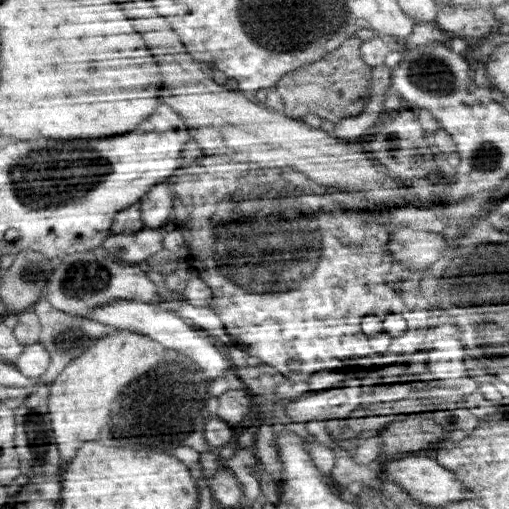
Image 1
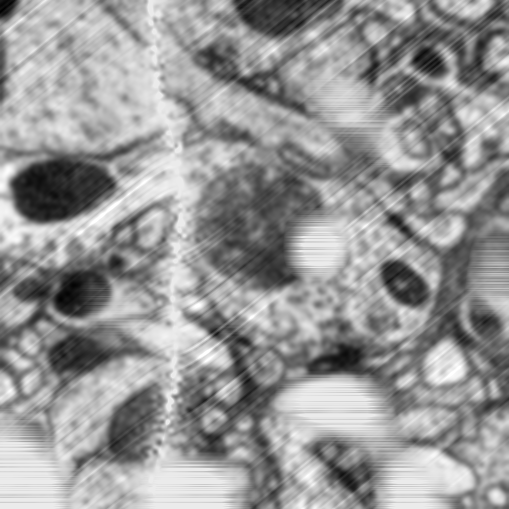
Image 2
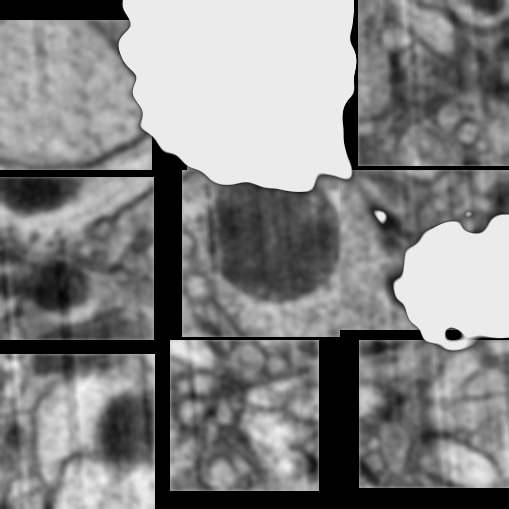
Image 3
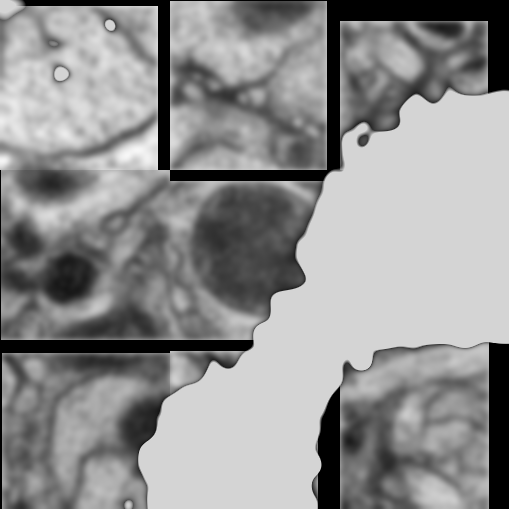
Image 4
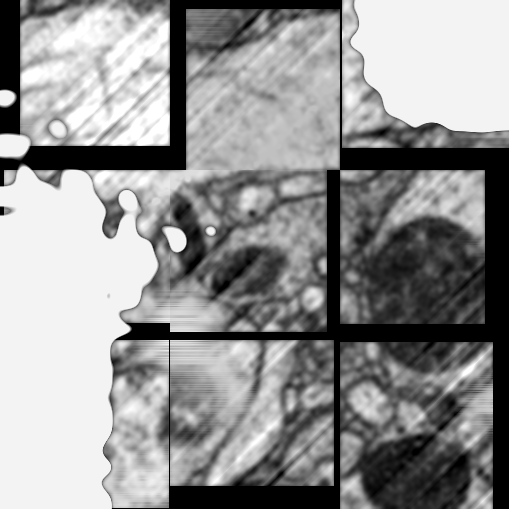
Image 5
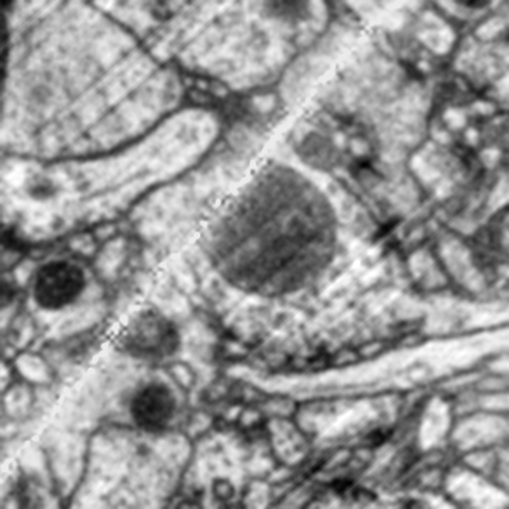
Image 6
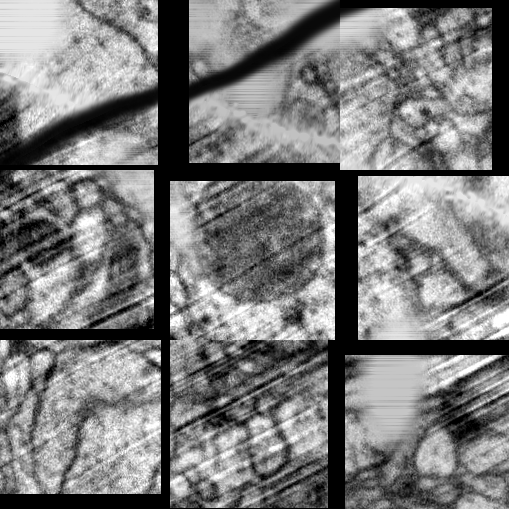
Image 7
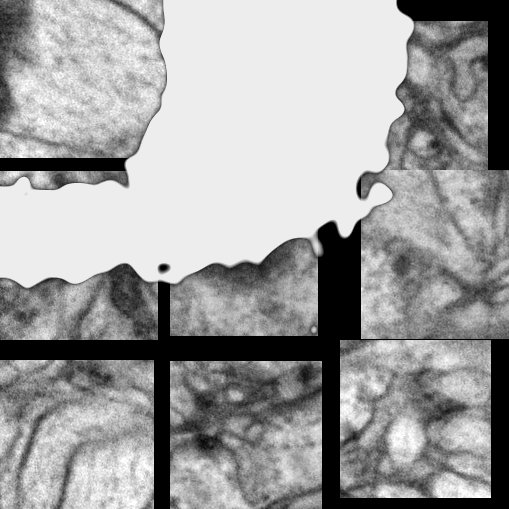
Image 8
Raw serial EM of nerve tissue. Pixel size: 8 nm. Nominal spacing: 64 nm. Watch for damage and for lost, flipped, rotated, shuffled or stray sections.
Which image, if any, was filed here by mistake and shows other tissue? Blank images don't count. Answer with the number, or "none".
5

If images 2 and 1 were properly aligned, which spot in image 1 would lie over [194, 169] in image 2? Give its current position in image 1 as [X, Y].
[199, 182]

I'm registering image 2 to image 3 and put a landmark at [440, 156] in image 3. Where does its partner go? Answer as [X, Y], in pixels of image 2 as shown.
[421, 147]

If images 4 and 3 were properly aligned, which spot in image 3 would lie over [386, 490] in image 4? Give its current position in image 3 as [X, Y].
[426, 467]

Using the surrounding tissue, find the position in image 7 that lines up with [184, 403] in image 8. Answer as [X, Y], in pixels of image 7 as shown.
[193, 374]

